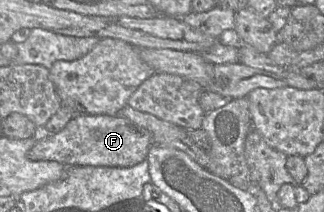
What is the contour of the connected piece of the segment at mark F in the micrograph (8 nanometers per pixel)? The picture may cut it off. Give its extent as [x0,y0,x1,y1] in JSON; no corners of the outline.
[28,114,152,167]

